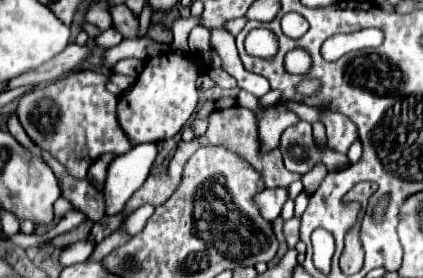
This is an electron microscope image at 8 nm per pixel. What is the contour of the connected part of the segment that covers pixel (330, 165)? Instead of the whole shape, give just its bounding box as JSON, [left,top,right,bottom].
[280,121,350,175]

